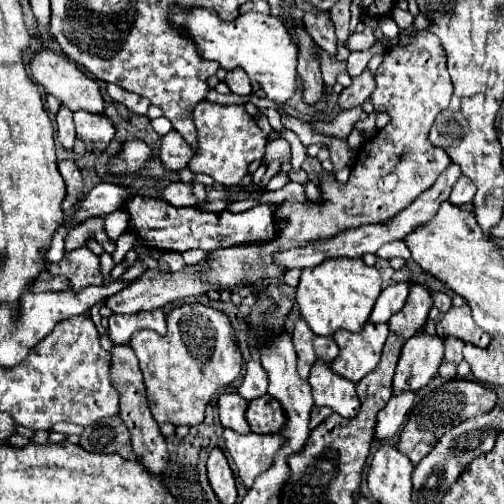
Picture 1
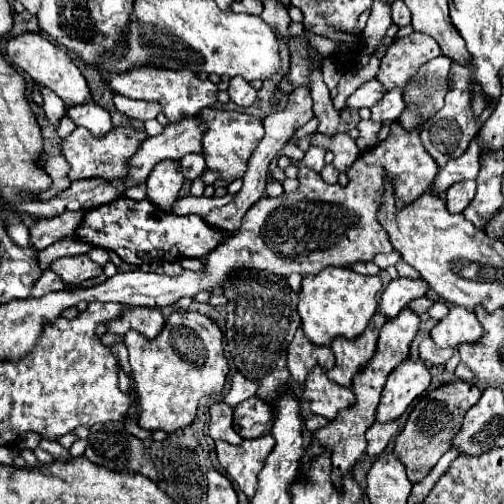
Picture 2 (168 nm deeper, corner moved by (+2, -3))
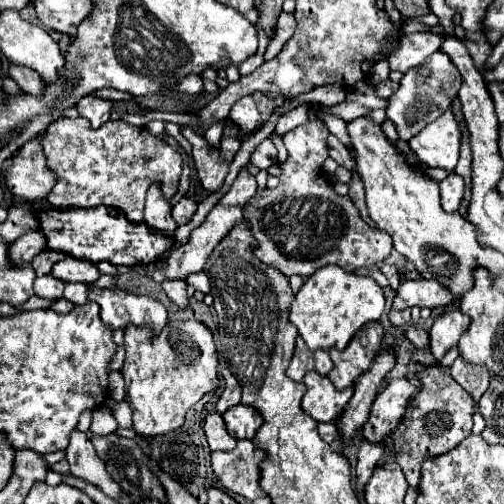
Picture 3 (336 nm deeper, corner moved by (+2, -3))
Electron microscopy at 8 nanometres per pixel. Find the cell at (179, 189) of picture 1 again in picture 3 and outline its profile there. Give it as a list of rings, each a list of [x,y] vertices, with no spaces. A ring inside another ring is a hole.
[[[182,197],[182,199],[174,205],[174,209],[172,209],[172,217],[174,217],[174,221],[176,221],[178,225],[188,223],[190,217],[196,213],[196,207],[198,207],[198,203],[196,203],[194,199],[190,199],[190,197]]]

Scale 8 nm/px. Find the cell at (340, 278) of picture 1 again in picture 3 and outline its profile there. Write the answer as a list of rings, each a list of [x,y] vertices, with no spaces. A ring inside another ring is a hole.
[[[328,265],[324,269],[318,269],[314,275],[306,279],[306,283],[296,293],[296,299],[290,309],[290,321],[298,327],[300,337],[306,341],[310,349],[344,349],[348,341],[354,337],[354,333],[368,321],[378,321],[384,311],[384,293],[382,287],[372,277],[362,277],[356,273],[346,273],[338,265]]]

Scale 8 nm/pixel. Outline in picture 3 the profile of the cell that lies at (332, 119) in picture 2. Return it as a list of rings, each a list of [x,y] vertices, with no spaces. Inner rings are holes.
[[[330,133],[328,135],[328,151],[330,151],[330,157],[338,163],[338,165],[344,165],[346,169],[354,169],[354,161],[352,161],[352,155],[350,155],[350,151]]]

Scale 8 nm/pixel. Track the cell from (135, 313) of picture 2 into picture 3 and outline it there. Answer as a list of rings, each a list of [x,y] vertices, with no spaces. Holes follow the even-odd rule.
[[[92,289],[90,301],[100,305],[100,319],[110,329],[124,329],[128,323],[150,325],[158,335],[166,325],[166,309],[162,303],[148,295],[134,295],[122,289]]]

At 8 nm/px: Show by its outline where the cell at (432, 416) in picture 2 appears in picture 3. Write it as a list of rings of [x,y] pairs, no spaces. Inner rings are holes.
[[[434,365],[420,373],[422,387],[416,393],[416,397],[410,401],[406,415],[402,417],[398,429],[394,431],[396,461],[402,467],[410,487],[418,487],[420,469],[422,469],[424,461],[454,449],[472,431],[472,415],[474,415],[476,403],[474,403],[472,395],[466,393],[452,379],[452,375],[448,371],[450,371],[448,367]]]

